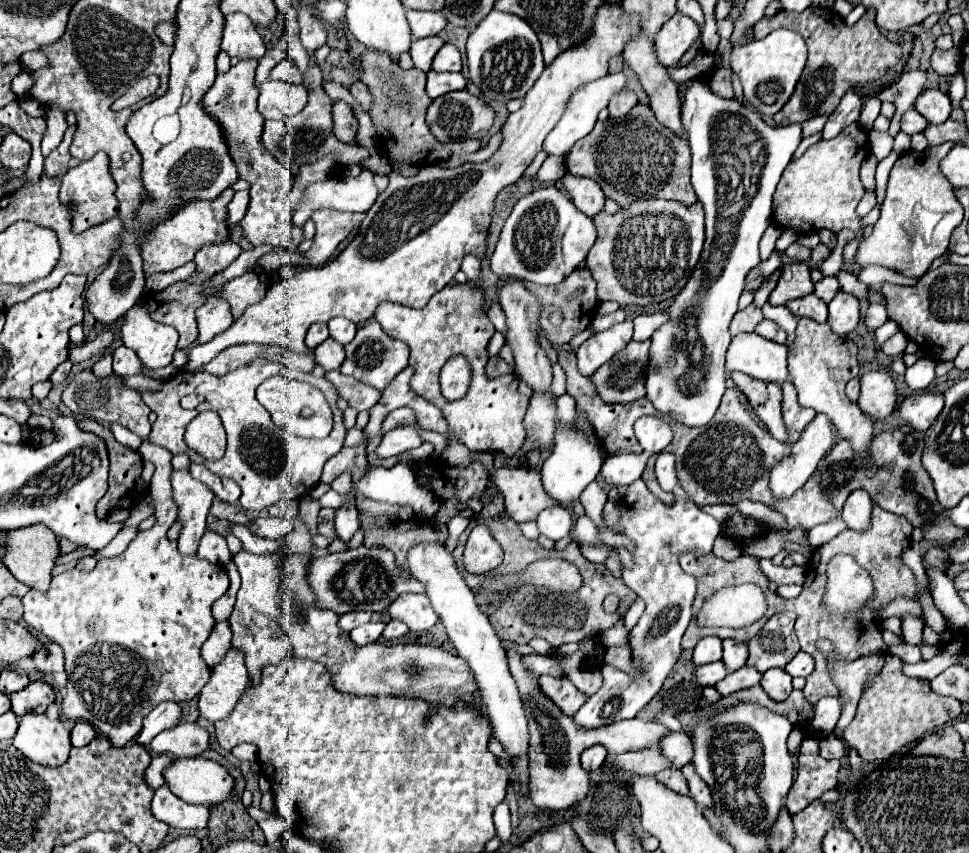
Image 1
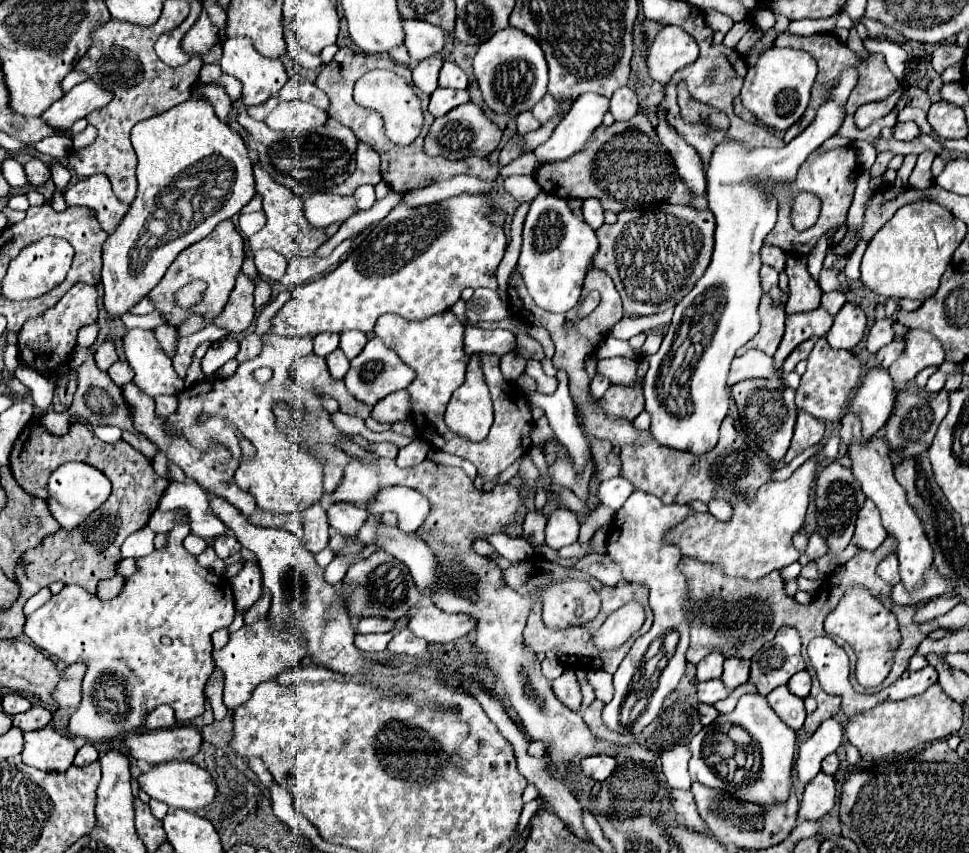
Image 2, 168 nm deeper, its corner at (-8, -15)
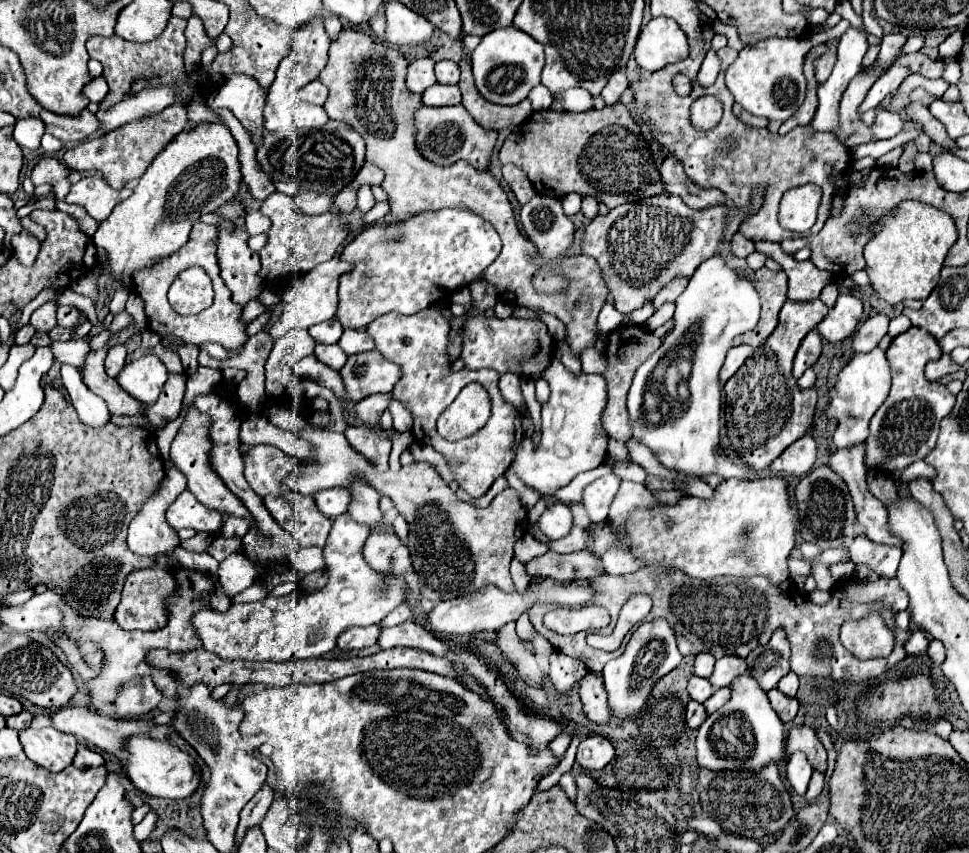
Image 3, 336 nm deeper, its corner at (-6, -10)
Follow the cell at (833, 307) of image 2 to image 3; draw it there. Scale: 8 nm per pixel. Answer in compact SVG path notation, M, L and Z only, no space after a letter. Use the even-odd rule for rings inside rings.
M831 282L831 284L827 284L827 286L823 288L823 292L821 292L821 296L819 296L819 298L827 304L827 308L831 308L831 306L835 304L837 296L839 296L839 288L837 288L837 284L835 284L835 282Z

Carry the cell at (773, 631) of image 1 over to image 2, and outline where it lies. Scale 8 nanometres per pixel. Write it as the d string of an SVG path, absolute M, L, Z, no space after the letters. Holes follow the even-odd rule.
M781 627L773 641L765 643L757 655L751 659L751 681L757 685L759 695L767 695L779 685L787 685L787 681L805 669L805 661L801 657L801 635L793 627Z

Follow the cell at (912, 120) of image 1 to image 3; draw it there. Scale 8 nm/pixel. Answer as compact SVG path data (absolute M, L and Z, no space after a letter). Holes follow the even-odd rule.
M877 110L875 122L871 126L873 130L873 138L875 140L887 140L893 138L895 134L899 134L903 128L903 120L897 112L889 112L889 110Z

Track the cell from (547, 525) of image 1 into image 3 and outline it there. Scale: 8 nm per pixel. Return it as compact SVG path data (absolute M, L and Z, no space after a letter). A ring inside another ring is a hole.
M557 502L557 504L549 506L549 508L541 514L541 518L539 518L539 522L537 522L537 526L541 528L541 532L543 532L549 540L557 540L557 538L567 536L569 530L571 530L571 524L573 524L571 510L569 510L569 506L563 504L563 502Z

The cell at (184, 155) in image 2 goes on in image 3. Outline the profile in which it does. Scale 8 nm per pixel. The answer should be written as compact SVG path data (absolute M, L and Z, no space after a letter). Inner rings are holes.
M201 124L195 130L185 130L179 136L175 136L175 140L155 156L147 172L141 176L133 196L117 204L111 216L99 224L99 230L93 236L95 246L101 246L109 254L109 264L105 266L105 270L111 270L119 278L123 288L127 290L133 288L131 276L135 270L153 266L159 258L179 250L189 240L191 226L195 220L199 220L201 214L213 212L215 208L237 196L241 180L237 152L239 152L237 142L223 124Z

